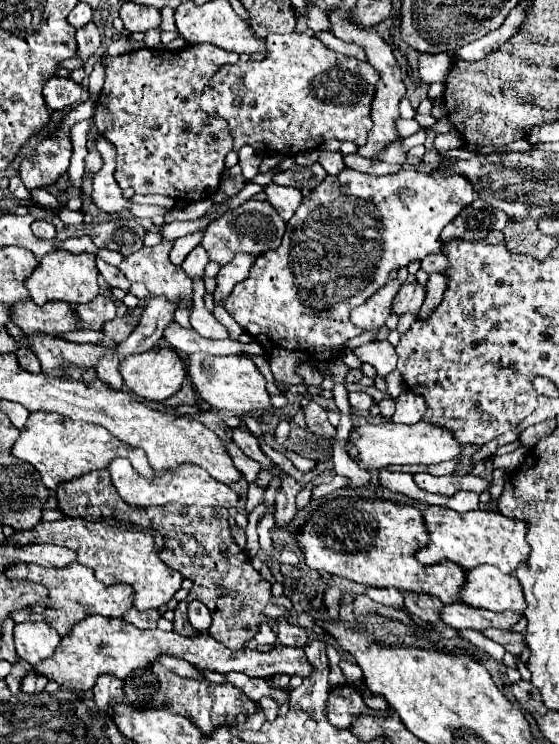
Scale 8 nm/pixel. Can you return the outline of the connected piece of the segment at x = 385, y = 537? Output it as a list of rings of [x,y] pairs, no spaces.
[[[334,499],[322,505],[306,521],[298,539],[306,565],[330,575],[346,577],[370,587],[396,587],[400,591],[428,593],[438,597],[444,605],[462,603],[462,589],[466,583],[466,571],[456,563],[420,565],[416,553],[428,545],[428,531],[424,527],[422,513],[408,505],[394,505],[390,501],[368,499]]]

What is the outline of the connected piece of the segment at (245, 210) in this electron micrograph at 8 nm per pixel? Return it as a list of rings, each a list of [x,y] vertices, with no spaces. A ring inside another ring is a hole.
[[[250,199],[244,205],[240,205],[238,209],[214,219],[206,227],[200,245],[204,245],[204,249],[208,251],[210,261],[216,261],[222,267],[222,265],[230,263],[238,253],[262,255],[266,251],[278,249],[282,243],[284,231],[286,231],[286,221],[278,215],[278,211],[268,201]]]

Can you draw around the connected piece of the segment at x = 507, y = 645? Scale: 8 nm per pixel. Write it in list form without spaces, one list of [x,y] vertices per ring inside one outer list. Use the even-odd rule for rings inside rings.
[[[482,631],[488,639],[500,643],[508,653],[512,655],[522,655],[528,645],[526,645],[526,639],[524,639],[524,633],[512,633],[512,631]]]

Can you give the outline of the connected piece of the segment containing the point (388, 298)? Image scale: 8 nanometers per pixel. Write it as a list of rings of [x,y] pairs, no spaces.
[[[398,281],[386,283],[366,303],[362,303],[360,307],[350,311],[352,323],[356,327],[364,329],[364,331],[378,331],[378,329],[382,329],[386,325],[386,319],[390,315],[390,303],[392,303],[394,295],[398,293],[398,289],[400,289]]]

